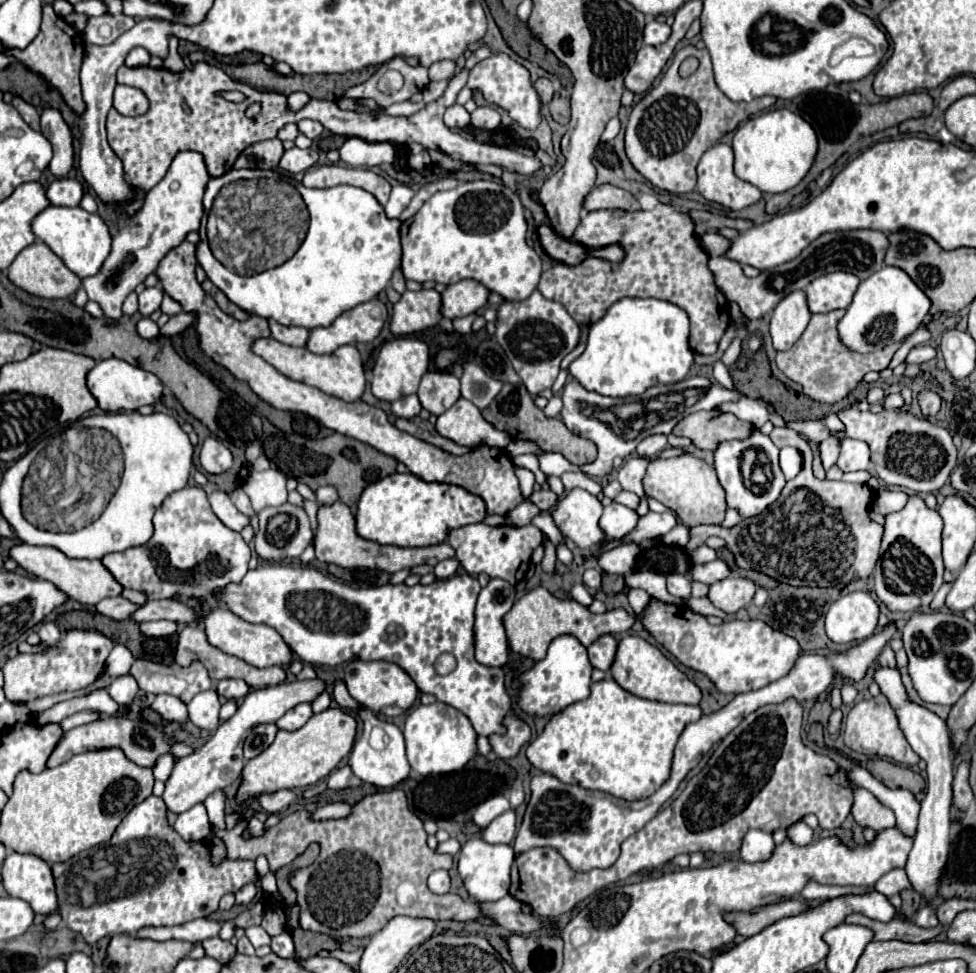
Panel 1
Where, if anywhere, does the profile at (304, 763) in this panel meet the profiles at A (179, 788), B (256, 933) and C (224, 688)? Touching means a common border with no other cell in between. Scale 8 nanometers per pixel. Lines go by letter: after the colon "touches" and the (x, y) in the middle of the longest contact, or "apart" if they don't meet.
A: touches (242, 768)
B: apart
C: apart

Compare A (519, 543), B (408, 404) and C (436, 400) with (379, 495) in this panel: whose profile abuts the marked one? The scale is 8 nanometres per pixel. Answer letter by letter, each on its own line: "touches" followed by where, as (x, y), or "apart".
A: touches (462, 526)
B: apart
C: apart

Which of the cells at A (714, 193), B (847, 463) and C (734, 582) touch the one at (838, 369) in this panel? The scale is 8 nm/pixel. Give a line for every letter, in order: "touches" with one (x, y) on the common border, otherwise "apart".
A: apart
B: apart
C: apart

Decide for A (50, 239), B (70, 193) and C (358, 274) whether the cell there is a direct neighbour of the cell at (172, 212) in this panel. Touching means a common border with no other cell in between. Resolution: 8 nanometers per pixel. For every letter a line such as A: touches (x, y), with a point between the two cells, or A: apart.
A: touches (103, 261)
B: apart
C: touches (203, 204)

